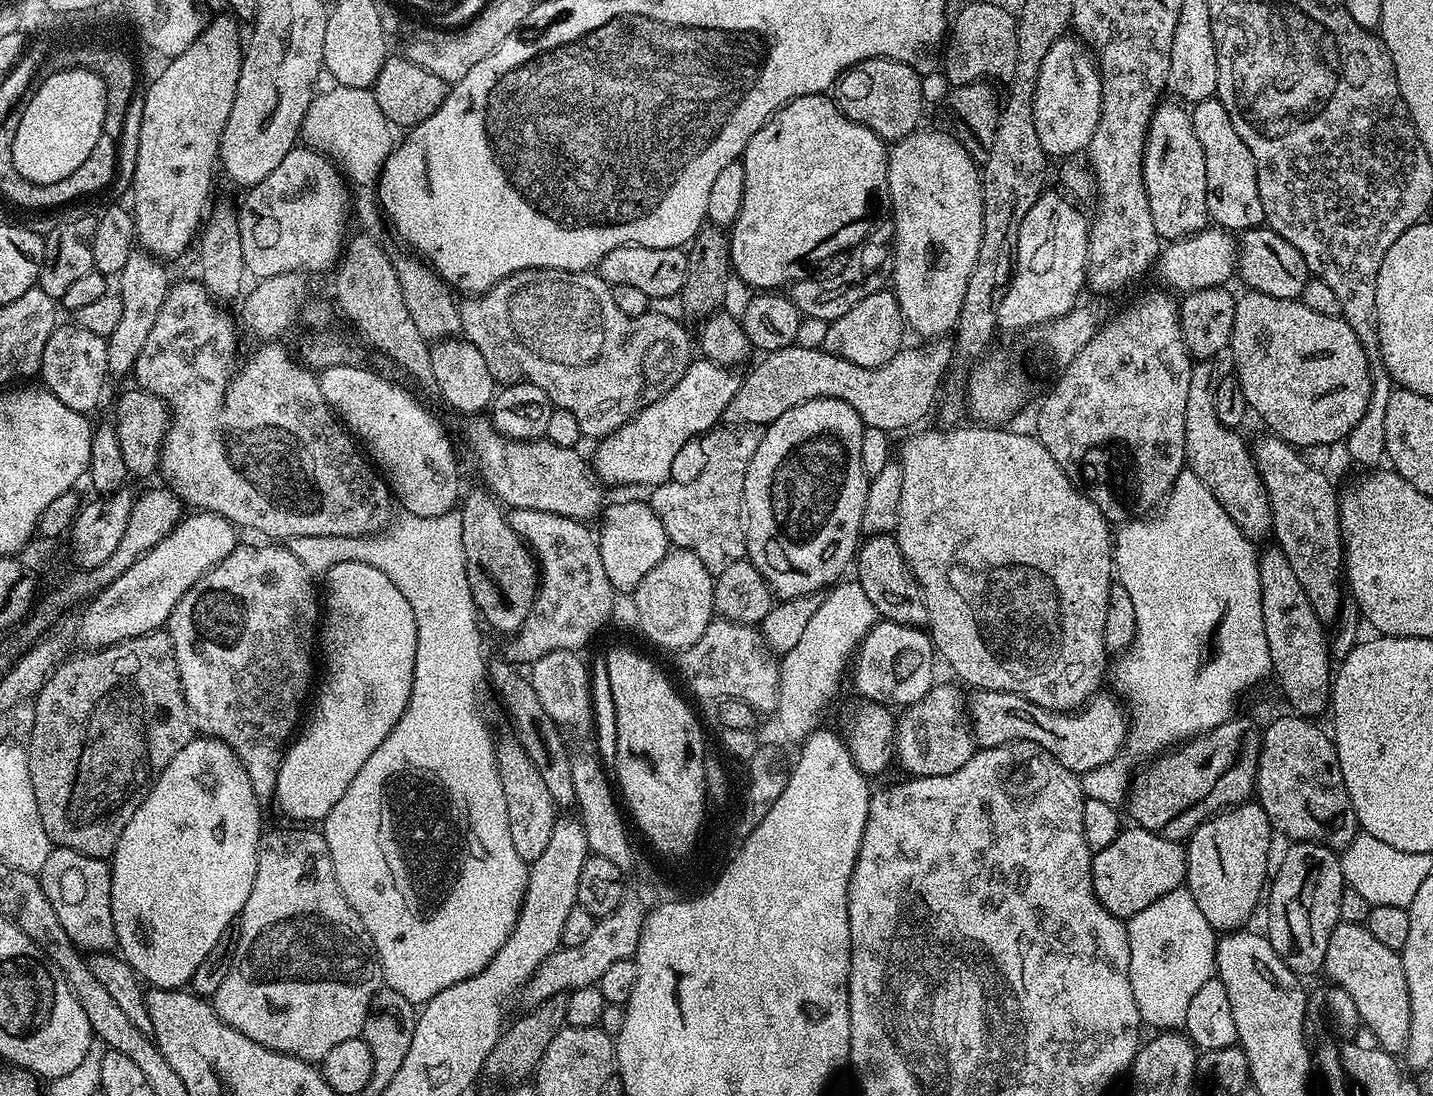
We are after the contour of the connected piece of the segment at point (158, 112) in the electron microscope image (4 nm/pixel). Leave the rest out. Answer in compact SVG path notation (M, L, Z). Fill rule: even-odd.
M228 14L209 19L196 43L165 63L168 65L157 74L156 81L144 96L140 133L136 136L136 165L132 168L130 211L136 222L139 247L164 262L182 255L191 244L193 247L210 208L208 195L212 192L212 167L215 169L218 164L220 135L224 133L226 118L234 106L238 74L244 57L239 27L241 25Z

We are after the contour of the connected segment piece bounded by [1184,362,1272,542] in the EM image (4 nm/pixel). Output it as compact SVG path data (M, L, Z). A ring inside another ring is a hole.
M1196 362L1190 370L1190 391L1186 398L1186 468L1198 477L1210 494L1214 494L1214 498L1218 498L1218 506L1230 514L1234 526L1242 530L1244 537L1260 542L1272 530L1270 498L1256 469L1249 441L1244 441L1237 429L1227 428L1218 422L1214 394L1222 372L1214 365L1212 362Z

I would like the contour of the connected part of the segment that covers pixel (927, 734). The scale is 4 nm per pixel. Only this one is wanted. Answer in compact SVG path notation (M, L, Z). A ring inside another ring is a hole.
M933 683L932 689L927 692L923 700L907 705L904 713L896 716L896 742L894 756L905 768L909 777L918 776L941 776L942 774L954 774L954 770L962 770L966 762L978 751L976 737L972 735L971 723L966 719L965 709L960 708L960 692L955 688L957 685Z

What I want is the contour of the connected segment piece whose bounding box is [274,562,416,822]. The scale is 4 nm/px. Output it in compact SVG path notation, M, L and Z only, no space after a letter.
M338 562L326 573L326 580L328 580L328 589L325 592L323 589L322 592L322 623L318 628L318 648L321 653L324 651L324 677L321 680L319 677L318 680L320 693L316 696L316 709L313 710L308 725L306 725L307 720L303 725L304 733L302 733L302 728L299 735L289 743L276 779L274 804L277 804L281 814L289 816L292 819L289 821L292 822L322 822L330 814L330 810L334 810L334 806L338 806L338 798L342 798L342 794L346 794L346 786L350 786L350 782L354 782L354 774L358 774L358 770L362 770L362 766L366 766L366 758L370 758L370 754L374 754L374 750L378 750L378 746L382 746L382 742L386 742L386 734L390 734L390 730L394 730L398 718L402 718L414 682L416 619L414 610L410 610L410 602L406 602L406 598L402 598L402 590L398 590L398 586L394 586L394 582L390 582L390 578L386 578L386 574L382 574L382 570L378 570L366 562Z

